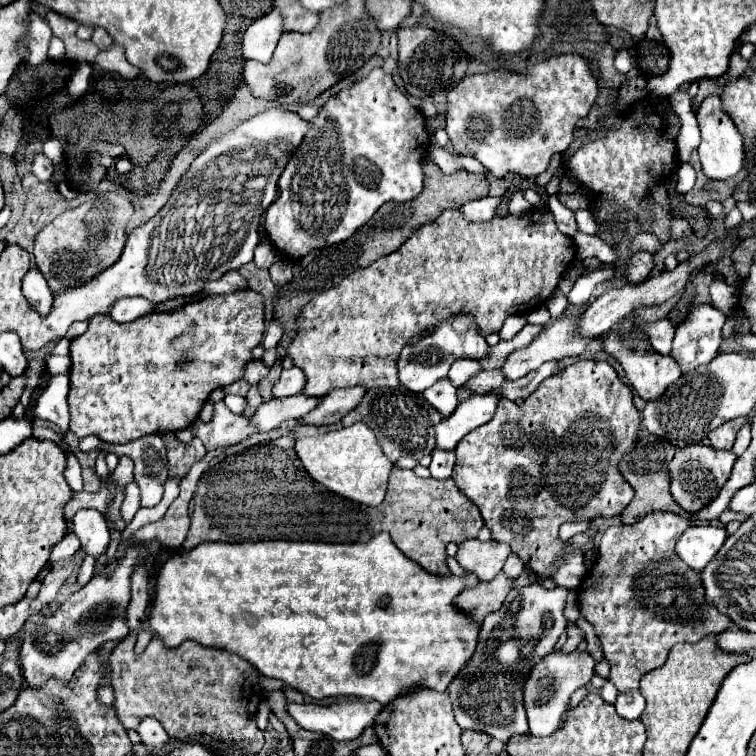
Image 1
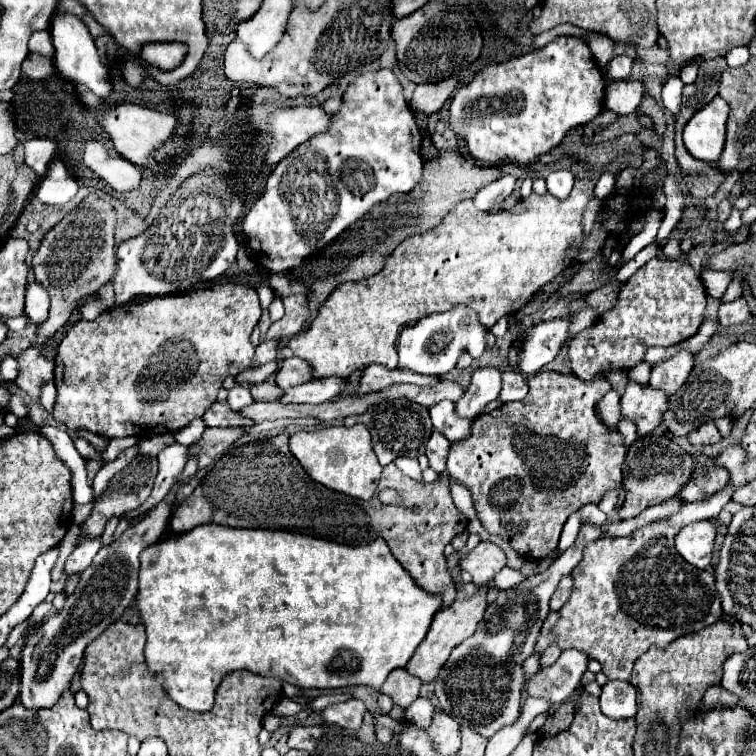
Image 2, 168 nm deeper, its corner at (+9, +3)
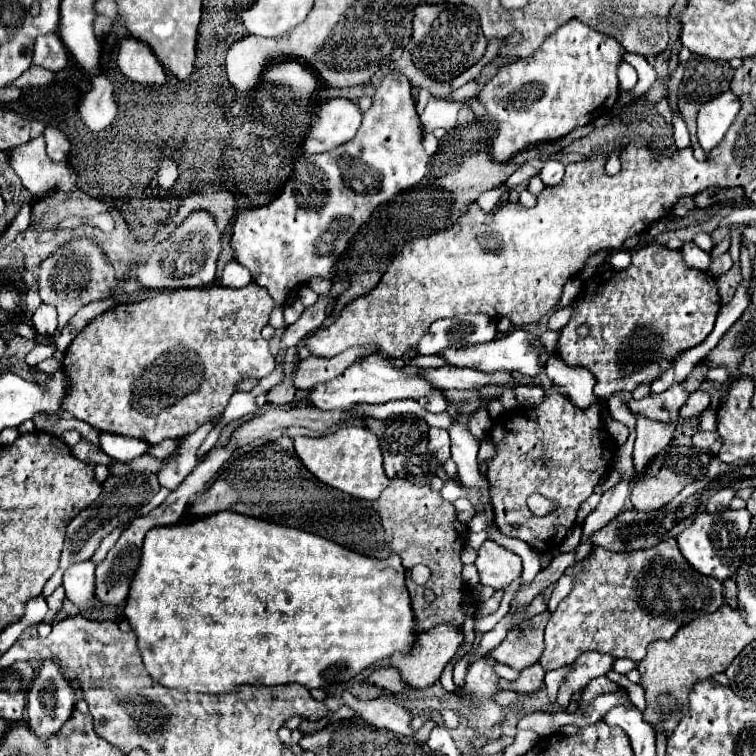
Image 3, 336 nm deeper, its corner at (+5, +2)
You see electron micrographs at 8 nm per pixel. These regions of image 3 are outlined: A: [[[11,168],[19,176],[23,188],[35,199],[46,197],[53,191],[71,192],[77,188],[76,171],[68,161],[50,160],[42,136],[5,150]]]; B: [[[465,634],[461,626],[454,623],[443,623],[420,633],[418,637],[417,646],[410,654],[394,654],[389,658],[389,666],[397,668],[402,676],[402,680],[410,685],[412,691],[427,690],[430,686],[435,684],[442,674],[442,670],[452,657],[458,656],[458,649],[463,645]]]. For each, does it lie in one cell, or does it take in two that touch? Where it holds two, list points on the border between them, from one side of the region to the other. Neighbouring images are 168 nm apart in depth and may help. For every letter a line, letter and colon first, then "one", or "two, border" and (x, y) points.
A: one
B: one

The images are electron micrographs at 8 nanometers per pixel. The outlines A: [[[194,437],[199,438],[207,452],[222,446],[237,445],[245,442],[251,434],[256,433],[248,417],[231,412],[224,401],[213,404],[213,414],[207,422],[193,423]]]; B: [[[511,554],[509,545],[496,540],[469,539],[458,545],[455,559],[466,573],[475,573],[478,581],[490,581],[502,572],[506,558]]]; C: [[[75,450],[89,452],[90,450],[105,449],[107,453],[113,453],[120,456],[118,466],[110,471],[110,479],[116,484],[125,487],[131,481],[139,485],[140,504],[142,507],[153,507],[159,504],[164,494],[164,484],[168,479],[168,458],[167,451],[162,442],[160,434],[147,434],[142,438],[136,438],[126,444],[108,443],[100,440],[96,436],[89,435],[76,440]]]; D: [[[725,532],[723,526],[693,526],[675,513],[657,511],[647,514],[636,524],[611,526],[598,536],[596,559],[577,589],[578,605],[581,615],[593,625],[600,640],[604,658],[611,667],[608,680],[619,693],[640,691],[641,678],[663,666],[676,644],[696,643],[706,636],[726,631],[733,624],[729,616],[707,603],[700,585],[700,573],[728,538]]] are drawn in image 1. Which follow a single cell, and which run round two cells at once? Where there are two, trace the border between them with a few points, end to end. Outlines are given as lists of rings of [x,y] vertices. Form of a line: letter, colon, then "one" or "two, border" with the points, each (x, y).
A: one
B: one
C: two, border (120, 456), (126, 454), (132, 460), (134, 480)
D: two, border (691, 525), (678, 538), (674, 546), (674, 552), (690, 567), (700, 572)

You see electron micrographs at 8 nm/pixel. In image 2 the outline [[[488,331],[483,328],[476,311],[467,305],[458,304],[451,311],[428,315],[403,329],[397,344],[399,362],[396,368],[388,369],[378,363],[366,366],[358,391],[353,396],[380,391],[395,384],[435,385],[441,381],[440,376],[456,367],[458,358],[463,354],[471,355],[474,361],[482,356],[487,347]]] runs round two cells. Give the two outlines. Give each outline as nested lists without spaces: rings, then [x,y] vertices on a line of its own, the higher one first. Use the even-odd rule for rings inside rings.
[[[458,304],[451,311],[435,313],[406,326],[399,337],[397,351],[399,362],[397,367],[422,376],[442,376],[457,365],[458,358],[463,354],[471,355],[476,361],[487,347],[487,329],[483,328],[474,309]]]
[[[372,363],[366,366],[364,372],[362,372],[358,391],[354,392],[353,396],[371,393],[371,391],[380,391],[395,384],[431,386],[440,381],[441,377],[439,376],[422,376],[421,373],[400,369],[397,366],[395,369],[388,369],[385,368],[385,365]]]

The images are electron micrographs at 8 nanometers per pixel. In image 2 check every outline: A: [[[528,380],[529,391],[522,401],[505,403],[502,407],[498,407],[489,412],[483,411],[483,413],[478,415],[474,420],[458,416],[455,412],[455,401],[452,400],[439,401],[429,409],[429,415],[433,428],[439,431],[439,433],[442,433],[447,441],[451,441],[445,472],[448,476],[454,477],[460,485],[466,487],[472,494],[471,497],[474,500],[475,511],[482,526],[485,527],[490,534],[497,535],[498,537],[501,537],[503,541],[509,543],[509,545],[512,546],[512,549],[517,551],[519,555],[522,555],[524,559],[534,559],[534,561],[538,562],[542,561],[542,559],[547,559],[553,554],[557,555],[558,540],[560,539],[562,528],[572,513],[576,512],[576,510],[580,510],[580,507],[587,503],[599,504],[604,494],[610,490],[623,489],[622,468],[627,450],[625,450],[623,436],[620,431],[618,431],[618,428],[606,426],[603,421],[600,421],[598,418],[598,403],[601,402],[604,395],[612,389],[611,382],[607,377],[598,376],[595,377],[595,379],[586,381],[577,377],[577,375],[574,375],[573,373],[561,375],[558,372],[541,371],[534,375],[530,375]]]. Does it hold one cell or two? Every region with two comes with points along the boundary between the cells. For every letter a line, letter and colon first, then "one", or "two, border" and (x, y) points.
A: two, border (473, 420), (467, 437), (451, 444)

